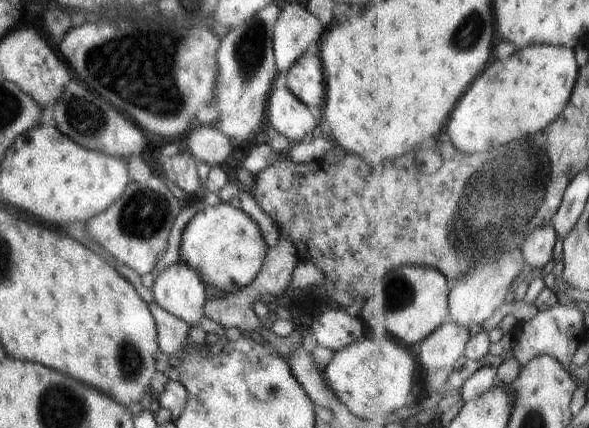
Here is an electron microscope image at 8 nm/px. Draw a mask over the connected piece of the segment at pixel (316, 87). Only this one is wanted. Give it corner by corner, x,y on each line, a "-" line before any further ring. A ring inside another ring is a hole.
311,51
299,56
284,75
286,87
307,108
320,108
324,104
323,68
317,56
311,56

